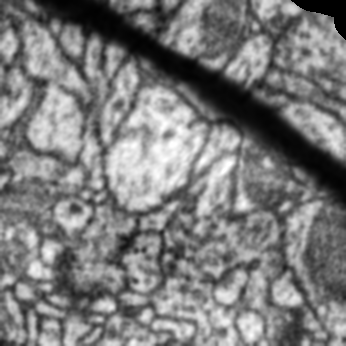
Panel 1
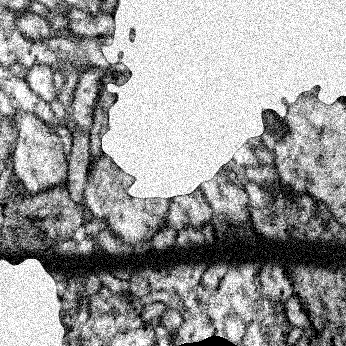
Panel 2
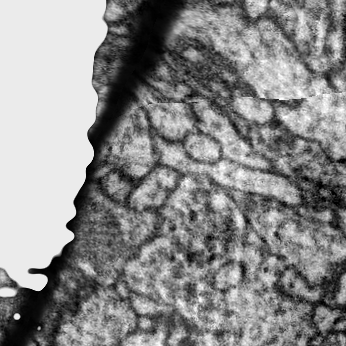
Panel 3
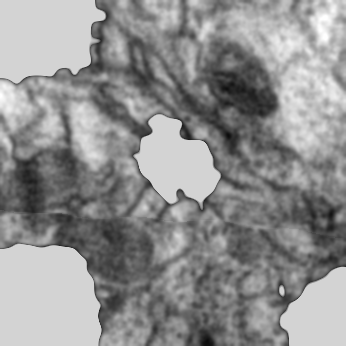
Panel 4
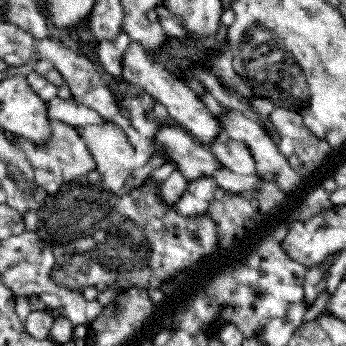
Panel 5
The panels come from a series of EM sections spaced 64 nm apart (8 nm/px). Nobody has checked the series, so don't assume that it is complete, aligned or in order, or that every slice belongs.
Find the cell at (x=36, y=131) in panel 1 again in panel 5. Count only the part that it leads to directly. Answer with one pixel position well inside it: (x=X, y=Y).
(x=24, y=114)

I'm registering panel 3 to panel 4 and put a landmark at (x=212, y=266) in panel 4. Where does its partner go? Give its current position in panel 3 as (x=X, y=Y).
(x=194, y=251)

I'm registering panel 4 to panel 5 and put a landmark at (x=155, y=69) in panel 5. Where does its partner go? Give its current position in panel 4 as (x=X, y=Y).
(x=120, y=73)

